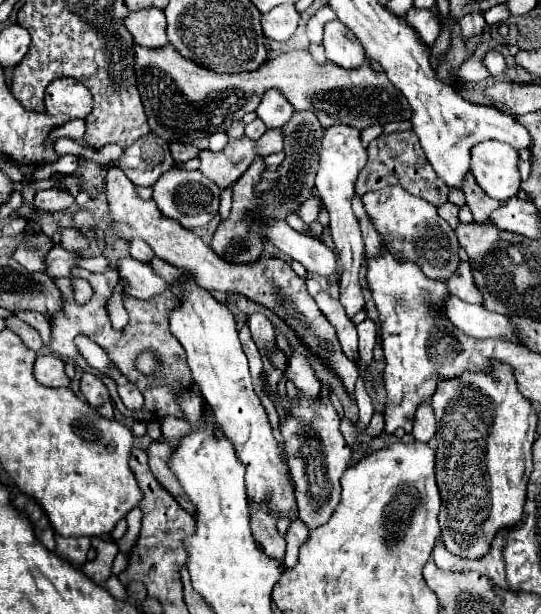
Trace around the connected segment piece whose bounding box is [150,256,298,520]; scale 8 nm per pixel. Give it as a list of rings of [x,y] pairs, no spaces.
[[[152,258],[150,266],[154,272],[166,280],[168,288],[182,286],[184,298],[178,300],[178,306],[170,310],[170,332],[178,338],[182,348],[188,356],[188,366],[192,372],[194,384],[200,388],[200,394],[212,408],[220,428],[228,434],[228,438],[234,442],[240,462],[246,468],[246,490],[248,496],[256,502],[264,498],[264,494],[272,496],[272,510],[278,512],[282,518],[284,514],[290,516],[290,520],[298,518],[296,510],[296,498],[294,488],[290,486],[290,470],[280,458],[280,448],[272,436],[268,416],[258,400],[258,396],[252,390],[250,372],[248,372],[248,360],[238,340],[238,330],[232,312],[216,302],[210,292],[200,288],[192,274],[186,270],[172,266],[160,258]]]

